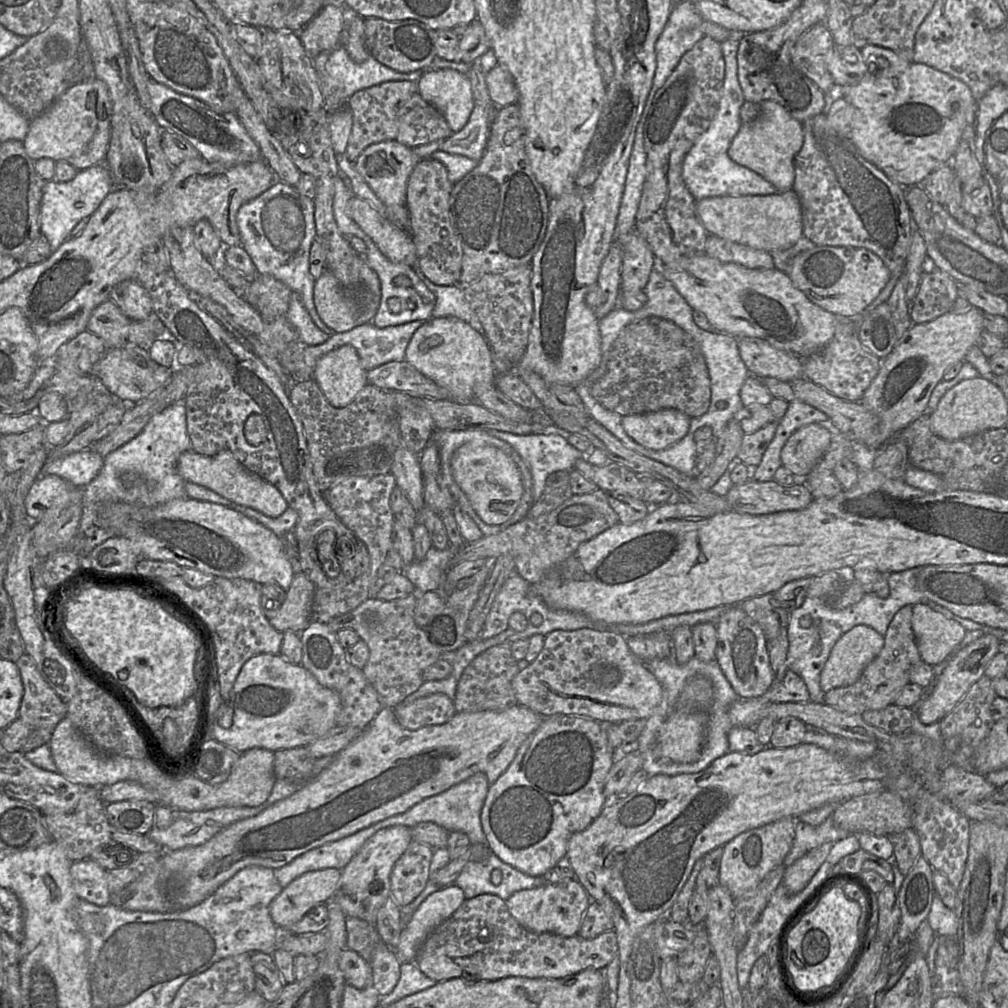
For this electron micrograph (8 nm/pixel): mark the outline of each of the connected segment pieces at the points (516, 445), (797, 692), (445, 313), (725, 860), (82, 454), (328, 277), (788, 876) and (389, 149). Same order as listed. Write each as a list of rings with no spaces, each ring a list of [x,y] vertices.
[[[488,429],[486,431],[494,437],[510,444],[527,464],[532,474],[532,495],[534,502],[542,495],[546,479],[551,473],[560,470],[571,471],[578,459],[586,457],[584,453],[568,442],[566,435],[554,433],[518,435],[494,429]]]
[[[787,670],[781,681],[774,681],[764,695],[752,699],[759,699],[767,704],[811,702],[805,682],[790,670]]]
[[[420,270],[417,275],[435,296],[432,318],[456,317],[468,323],[484,336],[483,326],[465,299],[463,287],[459,285],[436,285]]]
[[[785,817],[765,826],[746,831],[724,845],[719,871],[719,884],[730,892],[734,900],[755,890],[769,872],[784,862],[794,842],[795,828],[796,818]]]
[[[92,447],[56,459],[47,457],[41,475],[57,475],[73,486],[83,488],[97,476],[103,460],[104,457]]]
[[[324,270],[314,285],[314,304],[322,321],[335,333],[347,332],[369,323],[376,315],[380,303],[357,308],[337,278]]]
[[[824,843],[786,867],[782,885],[789,893],[797,894],[804,890],[827,859],[832,847],[833,843]]]
[[[396,139],[368,146],[354,162],[355,169],[385,205],[385,217],[394,225],[408,231],[410,215],[407,208],[407,183],[420,159]]]

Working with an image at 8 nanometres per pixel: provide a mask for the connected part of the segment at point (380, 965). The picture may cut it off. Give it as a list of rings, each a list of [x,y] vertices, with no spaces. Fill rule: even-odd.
[[[380,940],[370,965],[372,985],[378,994],[383,997],[391,993],[399,981],[401,968],[394,950]]]

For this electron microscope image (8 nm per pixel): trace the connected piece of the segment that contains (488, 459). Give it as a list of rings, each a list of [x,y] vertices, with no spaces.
[[[464,444],[453,453],[451,470],[455,482],[486,524],[500,525],[517,509],[523,495],[521,473],[511,457],[501,449],[491,445]]]

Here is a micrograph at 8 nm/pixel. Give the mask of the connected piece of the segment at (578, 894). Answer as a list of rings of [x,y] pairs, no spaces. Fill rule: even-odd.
[[[576,879],[520,890],[506,901],[509,913],[526,930],[534,933],[552,933],[563,937],[578,934],[583,916],[592,900],[585,888]]]

